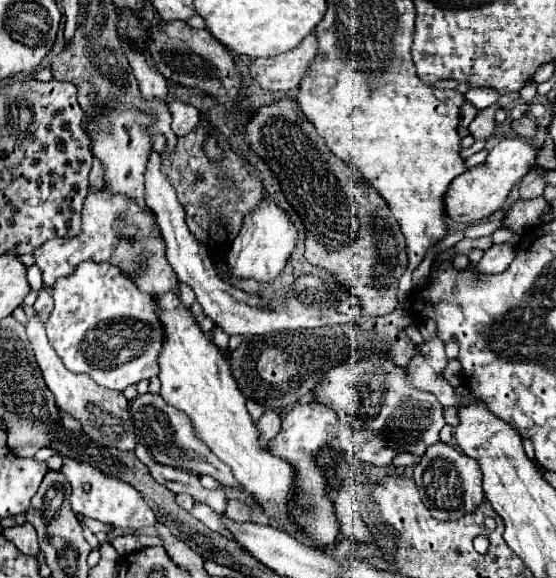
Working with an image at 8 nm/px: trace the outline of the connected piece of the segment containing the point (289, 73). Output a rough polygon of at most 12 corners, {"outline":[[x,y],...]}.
{"outline":[[309,34],[299,46],[249,64],[249,76],[271,92],[297,88],[317,54]]}

